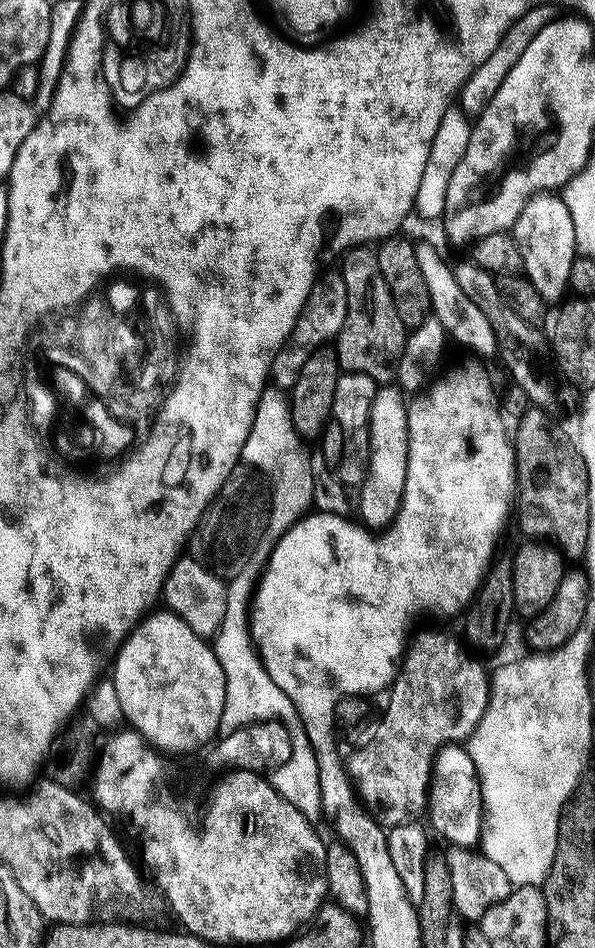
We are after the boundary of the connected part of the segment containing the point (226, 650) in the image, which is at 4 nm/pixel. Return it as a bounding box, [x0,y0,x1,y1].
[214,588,298,733]

